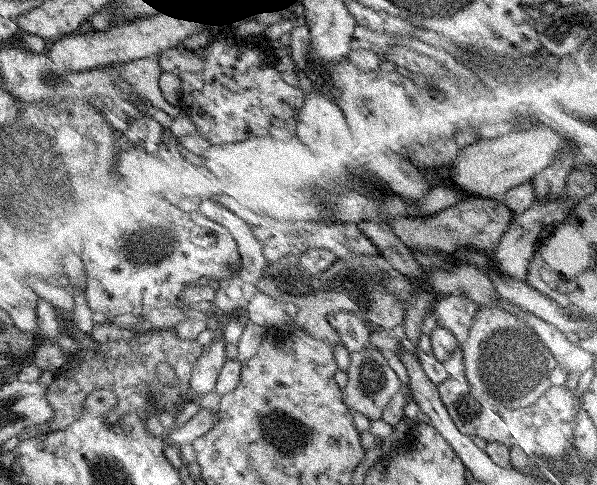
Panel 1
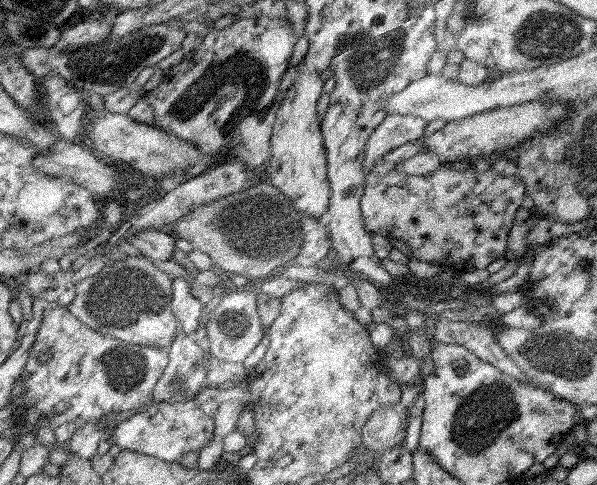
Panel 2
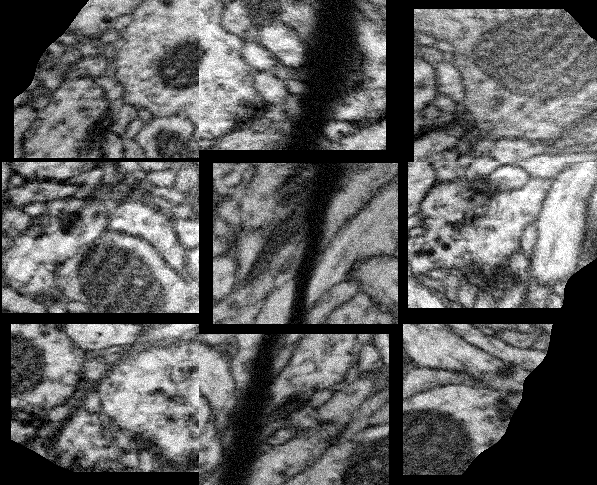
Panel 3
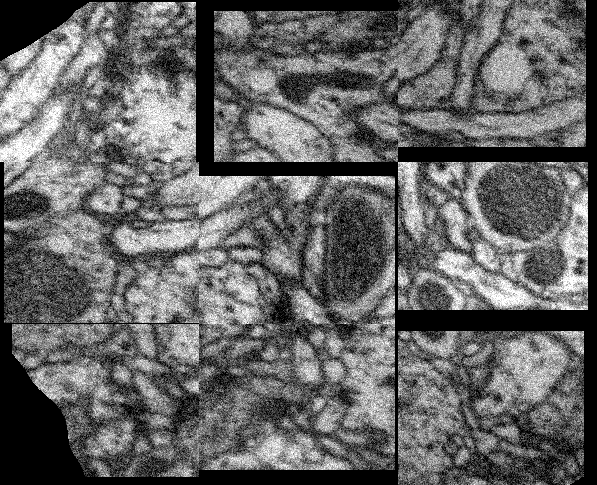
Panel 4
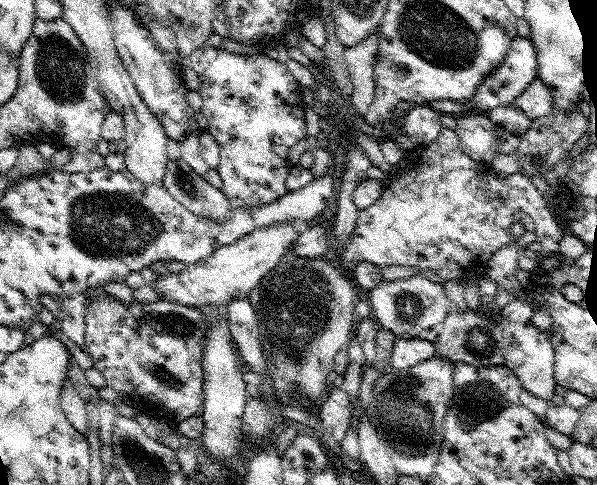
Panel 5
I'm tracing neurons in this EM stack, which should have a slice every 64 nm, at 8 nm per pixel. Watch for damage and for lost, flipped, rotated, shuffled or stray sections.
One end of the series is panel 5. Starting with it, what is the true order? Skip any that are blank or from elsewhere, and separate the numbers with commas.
5, 2, 4, 1, 3

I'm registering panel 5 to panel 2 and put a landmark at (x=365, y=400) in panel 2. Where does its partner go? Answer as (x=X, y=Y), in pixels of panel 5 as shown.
(x=456, y=161)

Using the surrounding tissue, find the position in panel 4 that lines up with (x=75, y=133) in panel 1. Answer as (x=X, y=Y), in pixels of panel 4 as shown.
(x=63, y=233)

